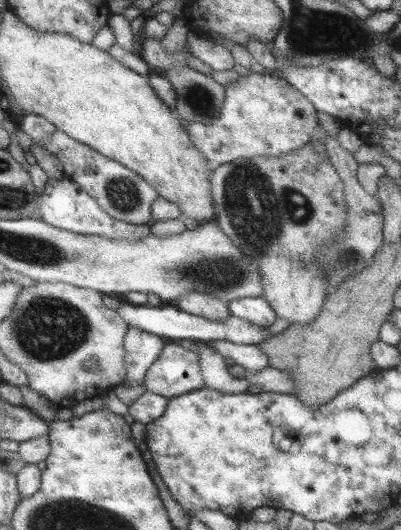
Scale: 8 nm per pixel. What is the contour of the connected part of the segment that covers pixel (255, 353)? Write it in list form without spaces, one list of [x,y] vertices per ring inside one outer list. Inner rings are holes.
[[[228,340],[205,341],[204,343],[223,359],[229,358],[235,365],[243,367],[245,373],[255,374],[269,367],[267,355],[253,344],[235,344]]]

